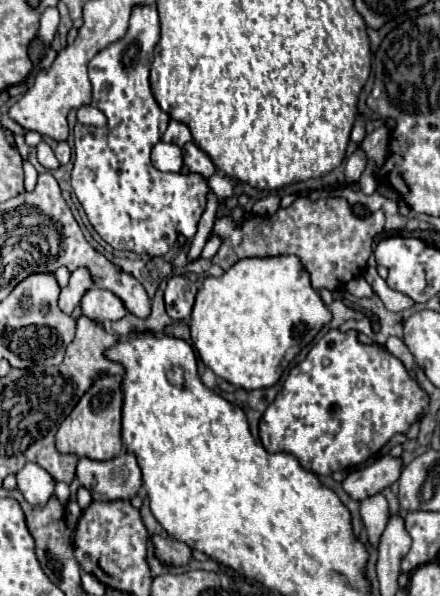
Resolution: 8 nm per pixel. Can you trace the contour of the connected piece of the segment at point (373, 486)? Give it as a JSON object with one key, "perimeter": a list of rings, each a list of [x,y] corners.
{"perimeter":[[[389,454],[381,456],[373,464],[353,470],[343,480],[343,490],[353,500],[365,500],[373,494],[379,494],[383,488],[391,486],[395,480],[399,480],[401,468],[403,468],[401,458],[393,458]]]}

